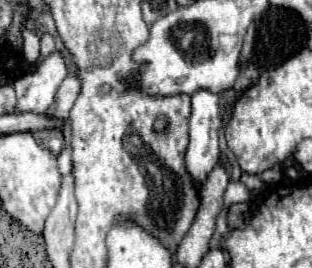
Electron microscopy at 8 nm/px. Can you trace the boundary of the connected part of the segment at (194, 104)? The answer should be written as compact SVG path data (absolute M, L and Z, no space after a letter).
M197 91L191 95L191 119L189 119L189 145L185 153L185 165L199 189L207 175L219 161L219 95L211 91Z

